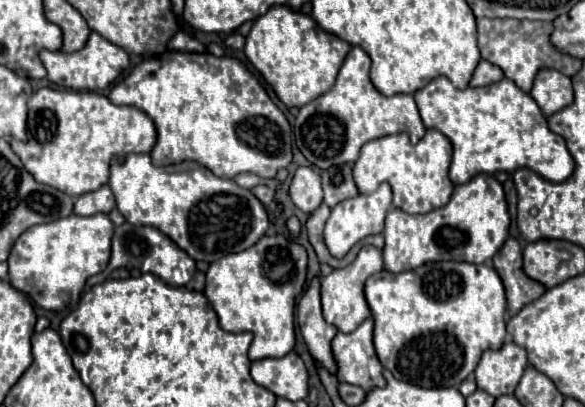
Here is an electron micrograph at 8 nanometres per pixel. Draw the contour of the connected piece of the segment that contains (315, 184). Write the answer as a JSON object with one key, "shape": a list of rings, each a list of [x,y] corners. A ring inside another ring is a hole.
{"shape":[[[299,166],[291,180],[289,194],[291,194],[291,200],[295,202],[295,206],[301,208],[305,214],[313,212],[323,202],[319,174],[307,166]]]}

